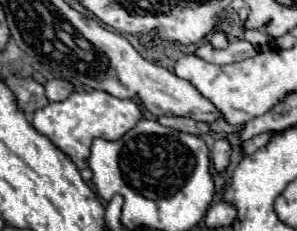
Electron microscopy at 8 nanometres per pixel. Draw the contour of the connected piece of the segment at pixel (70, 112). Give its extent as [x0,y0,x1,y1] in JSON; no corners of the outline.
[32,91,142,171]

